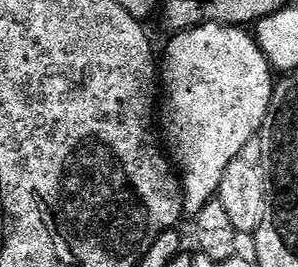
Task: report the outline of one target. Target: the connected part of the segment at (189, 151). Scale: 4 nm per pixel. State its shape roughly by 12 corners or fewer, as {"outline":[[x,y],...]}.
{"outline":[[244,27],[162,51],[164,135],[197,213],[269,118],[274,71]]}

